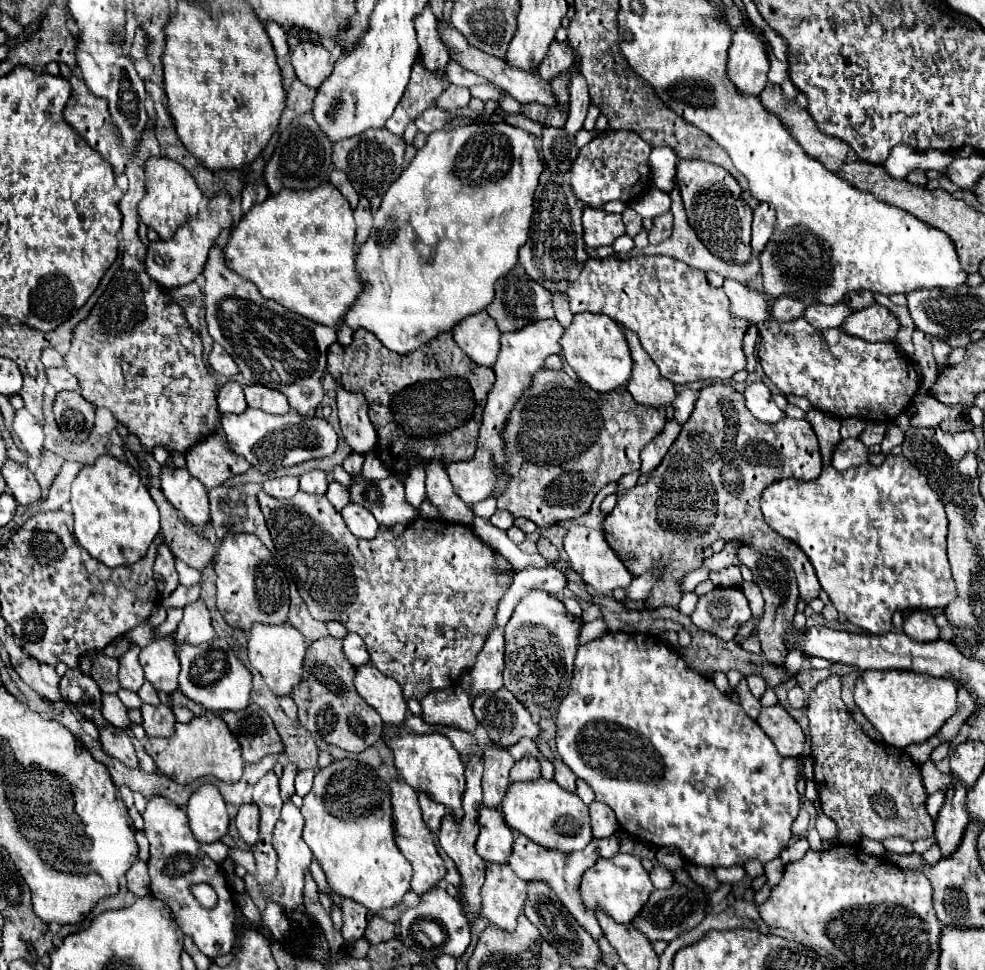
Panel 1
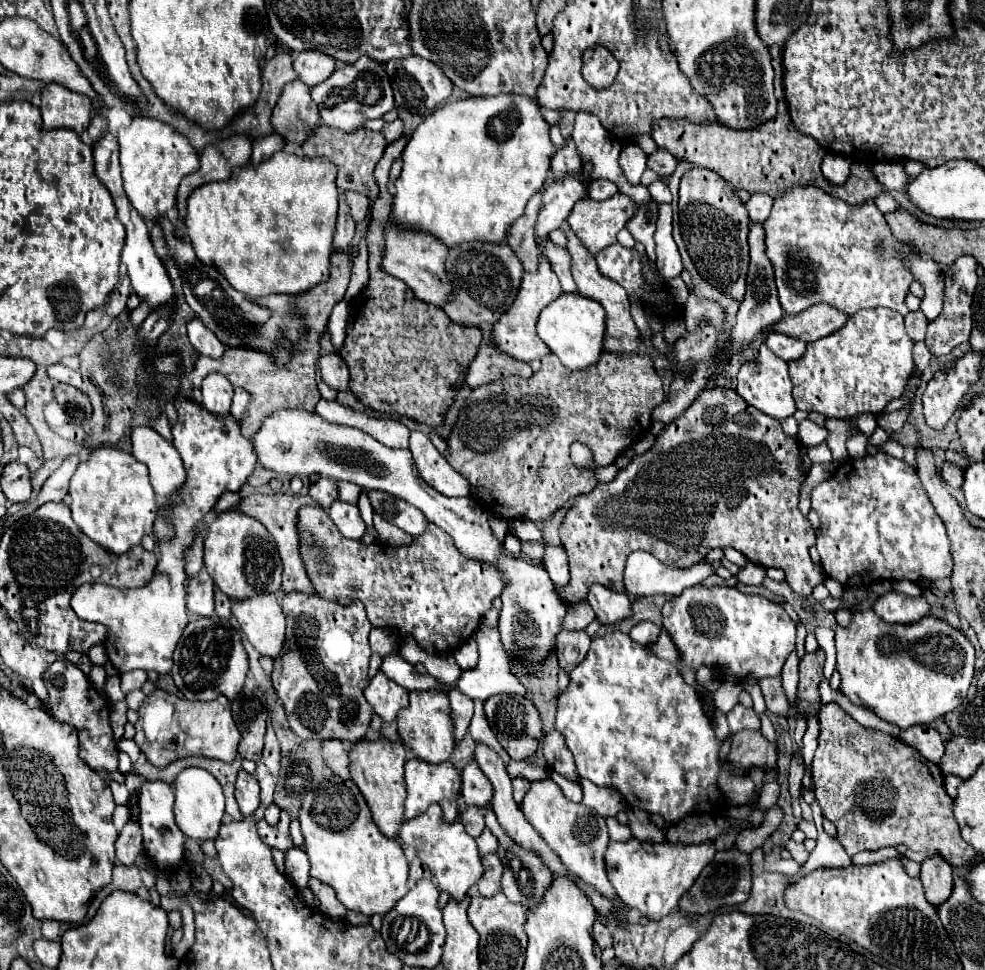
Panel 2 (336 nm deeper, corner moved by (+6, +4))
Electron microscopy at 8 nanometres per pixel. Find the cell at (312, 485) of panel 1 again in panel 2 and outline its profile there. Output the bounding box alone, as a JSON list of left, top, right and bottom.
[309,478,339,510]

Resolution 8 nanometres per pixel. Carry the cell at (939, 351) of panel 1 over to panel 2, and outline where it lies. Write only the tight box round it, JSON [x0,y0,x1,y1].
[907,256,943,320]

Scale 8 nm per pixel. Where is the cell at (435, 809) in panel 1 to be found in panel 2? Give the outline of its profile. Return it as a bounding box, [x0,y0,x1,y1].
[405,758,461,822]

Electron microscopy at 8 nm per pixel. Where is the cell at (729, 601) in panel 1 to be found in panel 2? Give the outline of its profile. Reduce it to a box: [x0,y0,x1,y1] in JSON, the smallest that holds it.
[661,586,795,680]

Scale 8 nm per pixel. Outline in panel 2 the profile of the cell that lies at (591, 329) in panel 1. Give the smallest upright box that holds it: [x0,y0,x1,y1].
[537,292,605,370]

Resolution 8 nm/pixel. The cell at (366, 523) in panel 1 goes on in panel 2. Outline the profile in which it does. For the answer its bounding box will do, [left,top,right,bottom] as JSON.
[329,500,365,540]

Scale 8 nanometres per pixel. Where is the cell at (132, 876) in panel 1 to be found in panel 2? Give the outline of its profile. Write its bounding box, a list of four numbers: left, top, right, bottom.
[115,822,143,864]

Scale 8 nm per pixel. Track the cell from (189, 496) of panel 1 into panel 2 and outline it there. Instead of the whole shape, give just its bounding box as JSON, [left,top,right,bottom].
[131,426,185,498]

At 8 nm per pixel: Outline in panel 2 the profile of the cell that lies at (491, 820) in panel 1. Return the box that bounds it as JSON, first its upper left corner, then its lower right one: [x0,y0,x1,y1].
[461,762,493,808]

